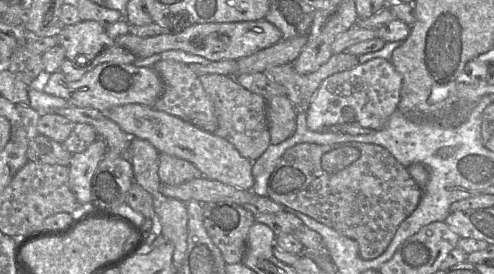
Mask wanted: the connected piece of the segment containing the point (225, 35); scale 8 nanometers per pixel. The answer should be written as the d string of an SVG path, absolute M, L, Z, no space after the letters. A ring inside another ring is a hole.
M265 19L244 22L192 24L177 34L138 37L130 33L115 39L116 45L131 52L137 59L148 58L168 50L202 56L210 61L239 60L282 40L280 30Z

